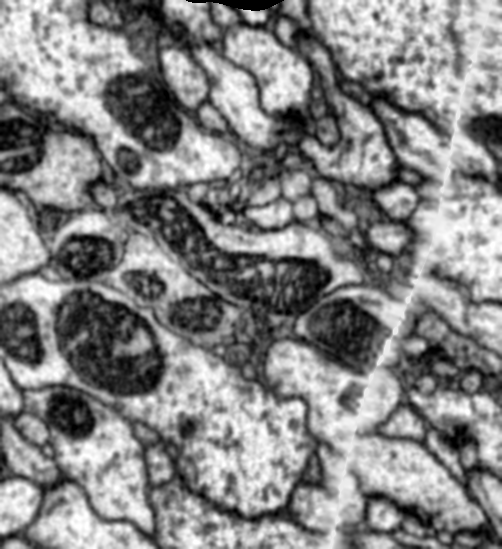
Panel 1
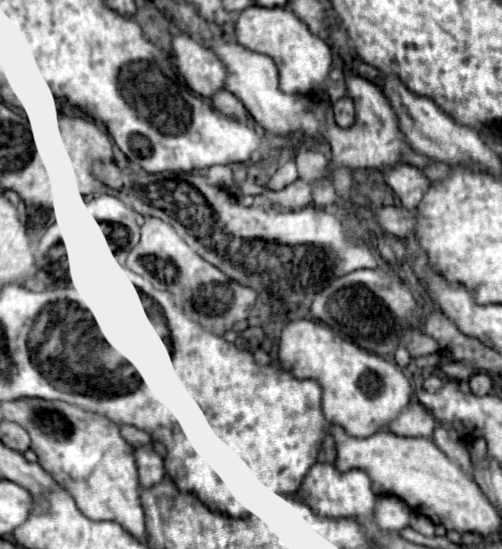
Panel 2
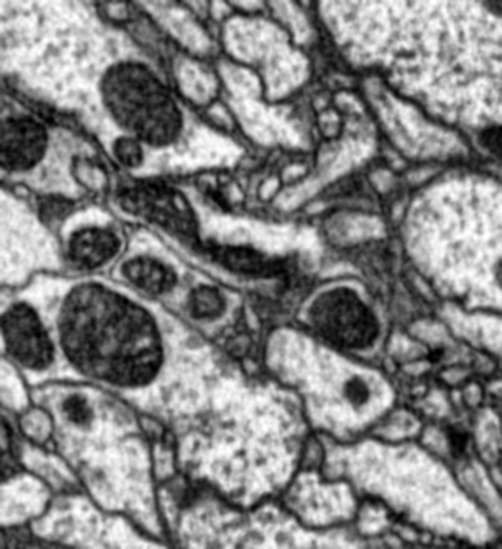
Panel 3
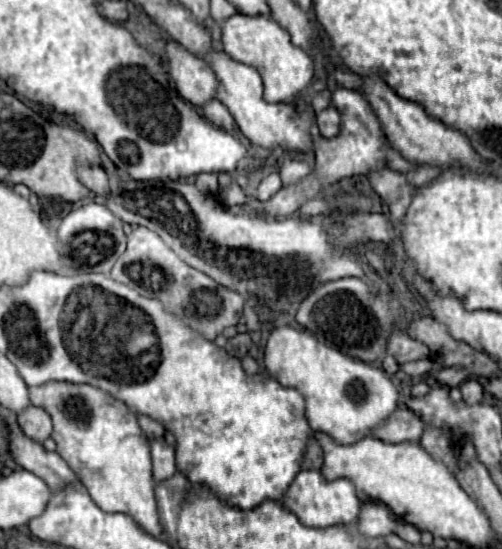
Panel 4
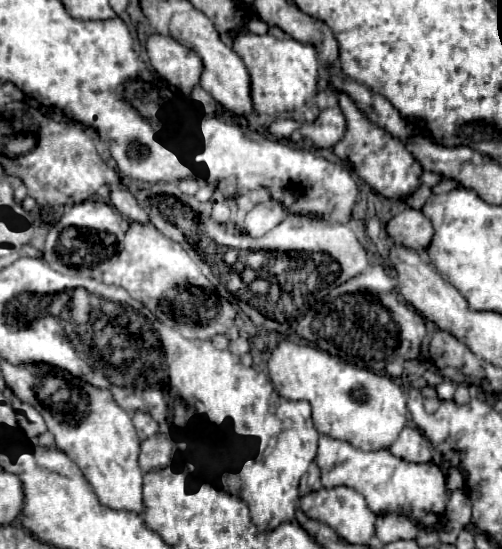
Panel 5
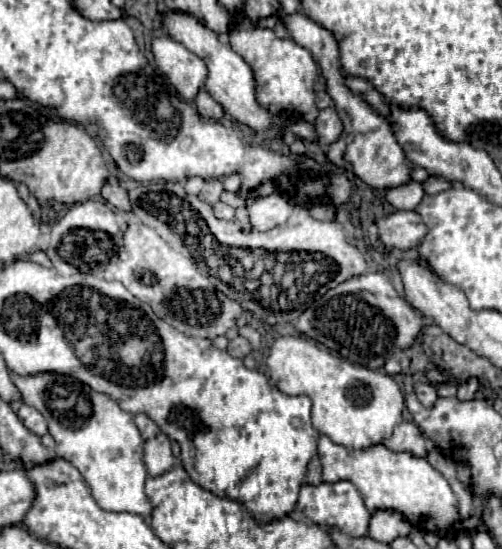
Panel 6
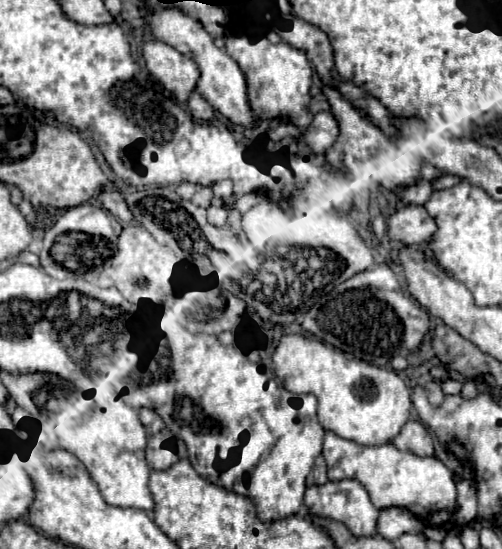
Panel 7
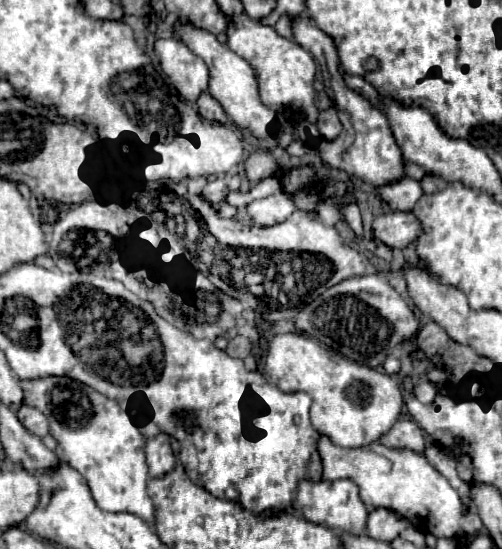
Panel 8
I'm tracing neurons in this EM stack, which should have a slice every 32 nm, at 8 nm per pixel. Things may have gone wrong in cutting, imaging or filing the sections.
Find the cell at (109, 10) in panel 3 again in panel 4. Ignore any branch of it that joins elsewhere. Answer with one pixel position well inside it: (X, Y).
(118, 12)

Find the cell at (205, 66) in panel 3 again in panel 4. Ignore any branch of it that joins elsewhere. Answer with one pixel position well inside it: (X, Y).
(198, 84)

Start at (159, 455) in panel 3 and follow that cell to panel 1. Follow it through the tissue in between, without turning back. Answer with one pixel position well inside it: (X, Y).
(161, 469)

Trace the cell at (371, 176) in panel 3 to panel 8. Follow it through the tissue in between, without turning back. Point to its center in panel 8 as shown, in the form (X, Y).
(403, 196)

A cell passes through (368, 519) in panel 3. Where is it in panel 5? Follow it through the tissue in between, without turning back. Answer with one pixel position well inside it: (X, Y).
(390, 528)

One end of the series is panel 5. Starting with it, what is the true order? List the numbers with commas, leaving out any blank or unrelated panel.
5, 7, 6, 8, 1, 2, 4, 3

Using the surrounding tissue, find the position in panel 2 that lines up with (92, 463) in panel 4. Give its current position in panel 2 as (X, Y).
(76, 473)

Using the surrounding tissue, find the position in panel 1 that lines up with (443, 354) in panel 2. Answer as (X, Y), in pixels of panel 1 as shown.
(435, 352)

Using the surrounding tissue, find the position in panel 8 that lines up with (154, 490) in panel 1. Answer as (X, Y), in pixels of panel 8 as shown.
(156, 482)

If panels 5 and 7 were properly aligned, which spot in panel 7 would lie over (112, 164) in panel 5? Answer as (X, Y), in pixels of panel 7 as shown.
(107, 168)

